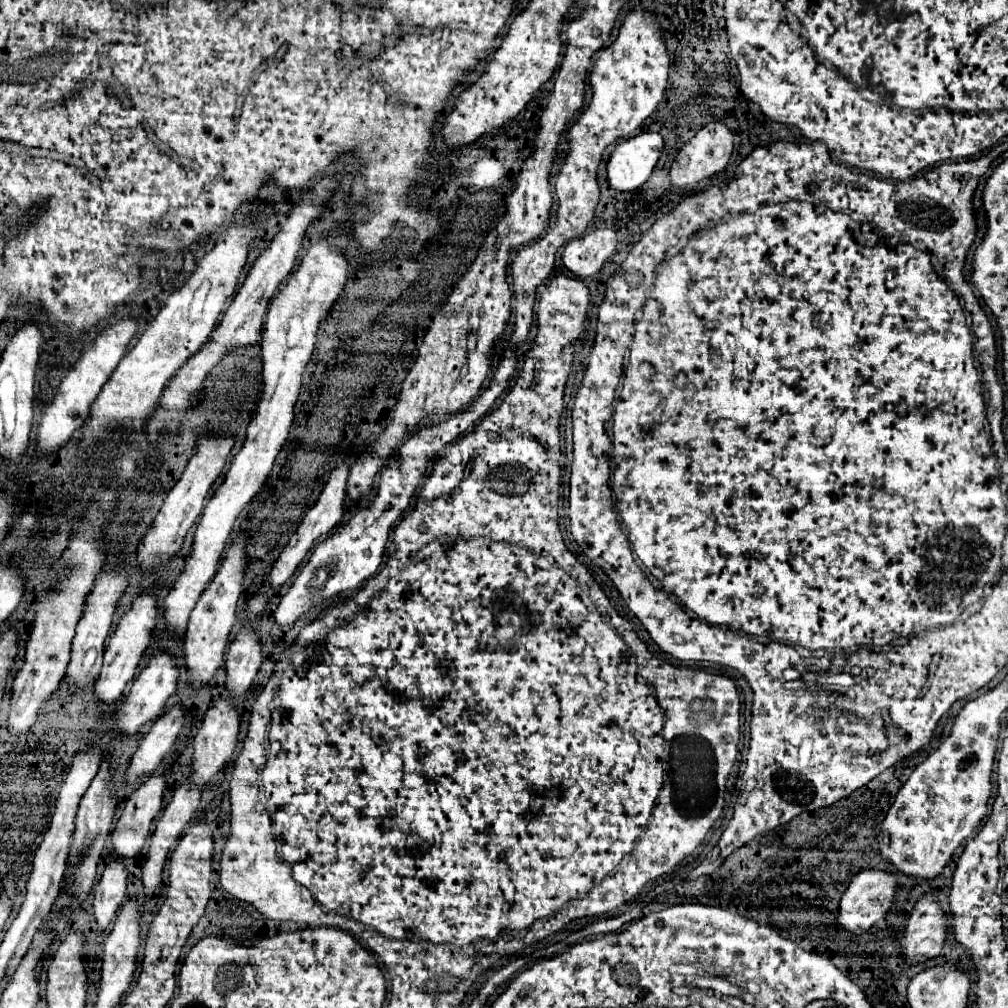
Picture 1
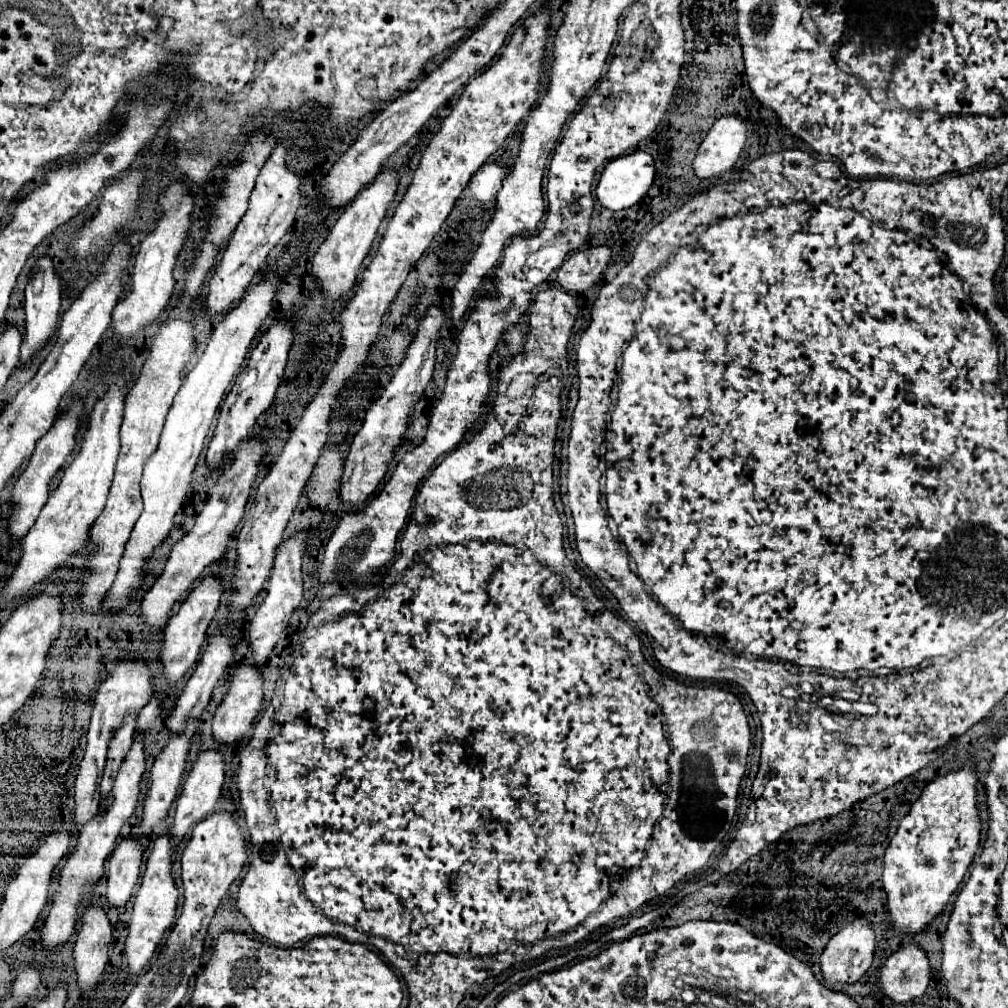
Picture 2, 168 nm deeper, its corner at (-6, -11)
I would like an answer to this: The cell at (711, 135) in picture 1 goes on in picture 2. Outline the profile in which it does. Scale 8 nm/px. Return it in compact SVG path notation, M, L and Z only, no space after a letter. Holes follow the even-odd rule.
M734 114L718 118L698 148L694 172L700 178L728 172L744 148L746 134L744 122Z

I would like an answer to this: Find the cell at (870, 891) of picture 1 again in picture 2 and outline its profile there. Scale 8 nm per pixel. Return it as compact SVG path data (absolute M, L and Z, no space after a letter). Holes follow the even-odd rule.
M856 918L846 928L842 928L836 936L830 938L822 956L820 956L820 970L828 984L854 984L858 982L872 966L874 958L874 928L866 918Z

